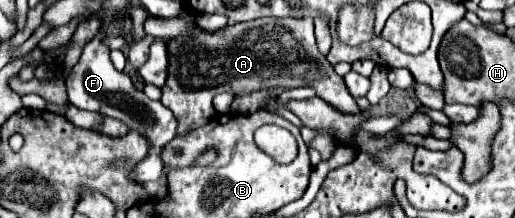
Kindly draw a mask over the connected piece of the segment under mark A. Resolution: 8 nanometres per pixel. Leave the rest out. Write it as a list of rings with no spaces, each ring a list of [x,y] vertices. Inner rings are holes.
[[[260,18],[226,26],[214,34],[198,30],[196,38],[172,38],[168,50],[172,50],[172,58],[168,86],[162,88],[162,104],[174,112],[178,134],[204,126],[214,114],[212,98],[228,90],[242,94],[270,86],[310,86],[338,110],[360,110],[348,92],[344,78],[338,76],[334,66],[316,50],[310,18]]]

